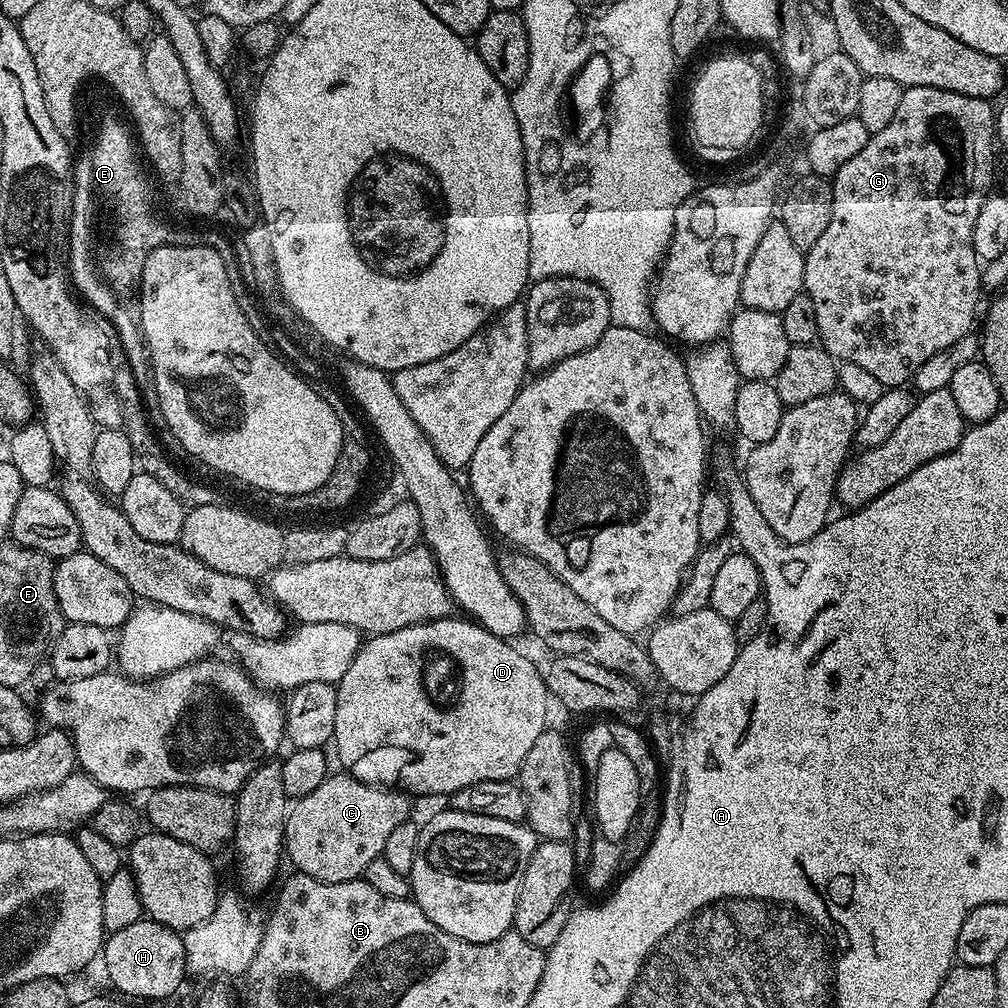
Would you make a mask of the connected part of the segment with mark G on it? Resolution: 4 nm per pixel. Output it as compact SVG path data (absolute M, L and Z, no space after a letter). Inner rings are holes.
M905 88L902 94L902 102L898 105L898 110L894 113L894 119L890 121L890 126L886 126L886 130L878 130L871 133L866 146L862 146L862 150L858 150L858 154L854 154L854 158L850 158L850 162L846 162L846 166L839 168L836 175L831 177L832 213L830 214L830 223L826 225L826 231L823 232L822 238L818 238L818 242L814 242L814 246L807 249L804 257L804 292L814 302L814 310L818 317L819 343L832 355L832 359L837 362L853 363L854 366L862 366L862 369L866 370L867 373L874 374L878 381L884 385L885 389L899 388L907 385L918 370L918 366L922 366L922 362L926 362L926 358L934 358L934 354L938 354L938 350L946 350L946 346L954 346L954 342L958 342L958 338L969 335L973 331L972 319L976 316L976 303L979 302L980 295L982 295L980 287L980 269L982 264L974 250L974 221L978 219L978 210L982 210L982 202L985 196L993 191L992 175L996 172L996 148L992 145L996 117L993 105L991 108L988 104L991 103L982 96L967 96L966 94L958 94L950 90L938 90L937 88Z

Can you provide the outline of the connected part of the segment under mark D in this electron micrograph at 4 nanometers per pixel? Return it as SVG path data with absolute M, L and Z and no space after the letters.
M445 618L443 620L431 620L430 622L422 622L414 626L406 626L402 630L394 630L390 634L382 634L381 636L374 636L365 639L361 643L358 654L354 658L354 662L350 662L350 666L346 670L346 674L342 674L340 683L336 685L336 693L338 694L338 714L334 714L334 745L336 744L336 756L340 759L340 764L347 775L353 776L361 780L363 784L375 784L377 786L395 786L397 789L403 790L405 793L413 794L417 792L420 796L444 796L444 798L451 797L453 792L462 790L466 786L470 786L474 782L490 782L491 780L512 780L519 777L520 767L526 758L526 754L530 754L530 746L534 746L534 742L538 738L538 734L546 731L544 724L548 720L548 700L550 704L550 693L545 677L536 669L536 664L528 656L523 656L518 649L515 648L515 643L509 642L505 637L495 636L487 632L481 624L473 622L468 618L460 618L464 620L456 620L457 618Z

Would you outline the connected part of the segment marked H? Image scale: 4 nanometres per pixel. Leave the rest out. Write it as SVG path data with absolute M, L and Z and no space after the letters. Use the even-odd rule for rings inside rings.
M142 918L105 939L102 961L108 980L125 997L141 996L144 1000L164 1000L180 988L188 972L184 937L172 928L150 918Z

